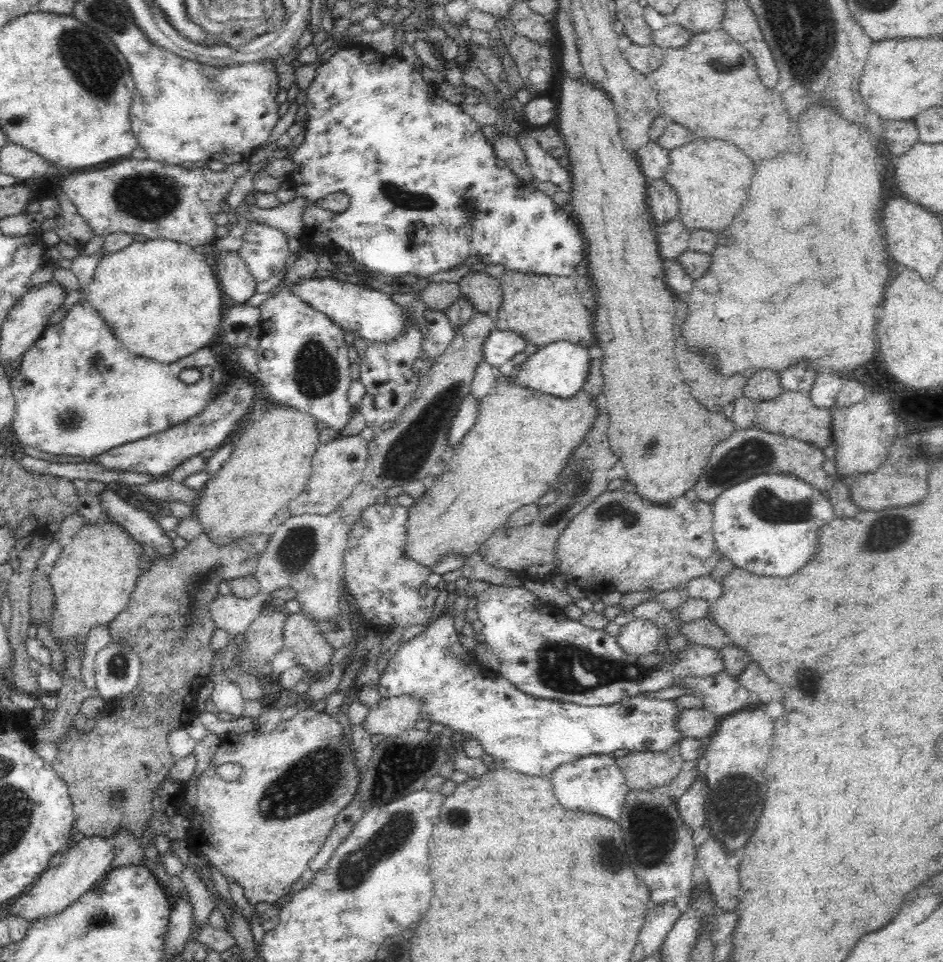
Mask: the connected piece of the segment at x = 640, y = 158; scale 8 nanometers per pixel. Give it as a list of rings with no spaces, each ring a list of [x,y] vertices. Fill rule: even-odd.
[[[652,141],[641,146],[633,157],[638,161],[647,181],[662,179],[671,163],[669,150]]]

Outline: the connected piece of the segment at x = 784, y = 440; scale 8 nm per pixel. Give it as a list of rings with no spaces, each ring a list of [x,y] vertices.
[[[758,427],[750,428],[734,428],[732,434],[726,439],[718,443],[716,448],[711,452],[710,458],[704,467],[704,474],[695,482],[693,489],[696,491],[698,498],[702,501],[711,502],[720,496],[726,488],[730,488],[733,484],[740,481],[752,479],[752,476],[758,474],[792,474],[798,476],[806,483],[812,484],[812,487],[820,489],[820,491],[830,490],[830,476],[823,470],[823,462],[826,460],[823,449],[816,448],[811,444],[802,442],[798,439],[791,439],[784,435],[764,431]]]

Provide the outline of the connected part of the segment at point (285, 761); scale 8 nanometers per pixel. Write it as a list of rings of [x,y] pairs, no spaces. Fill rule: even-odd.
[[[303,702],[302,705],[303,707],[294,718],[280,722],[273,730],[274,732],[262,732],[258,728],[249,730],[244,734],[225,735],[211,760],[211,767],[206,768],[197,780],[196,806],[191,810],[191,815],[189,816],[190,830],[188,830],[186,841],[191,852],[195,852],[196,855],[204,855],[207,865],[216,867],[217,872],[223,873],[228,882],[237,882],[243,888],[243,894],[250,905],[255,905],[258,902],[276,903],[282,896],[286,896],[291,891],[292,884],[308,870],[309,862],[318,854],[322,845],[326,842],[330,831],[336,824],[336,815],[345,810],[350,802],[354,800],[356,792],[359,792],[361,780],[358,767],[356,767],[356,759],[354,759],[354,751],[352,751],[351,741],[342,732],[342,725],[336,719],[337,715],[326,713],[321,705],[306,705]],[[226,762],[241,765],[242,772],[238,778],[226,781],[216,773],[215,767],[220,766],[220,764],[226,764]]]

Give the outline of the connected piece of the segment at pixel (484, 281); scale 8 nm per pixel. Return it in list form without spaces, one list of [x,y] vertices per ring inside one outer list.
[[[470,272],[459,284],[460,294],[468,297],[474,312],[490,313],[500,308],[503,299],[501,280],[486,272]]]

